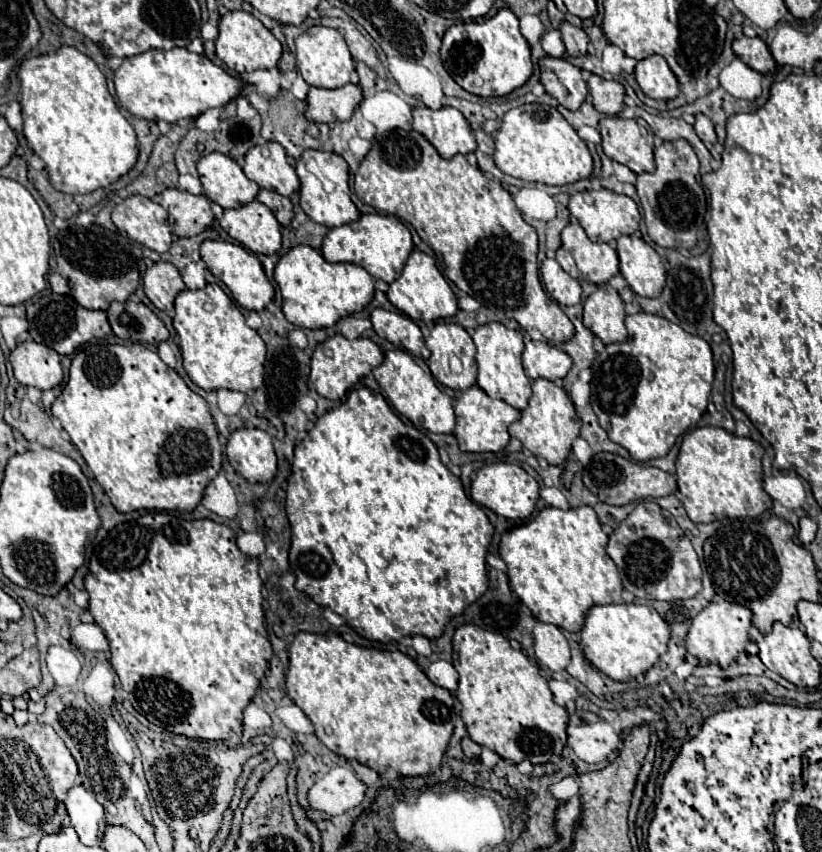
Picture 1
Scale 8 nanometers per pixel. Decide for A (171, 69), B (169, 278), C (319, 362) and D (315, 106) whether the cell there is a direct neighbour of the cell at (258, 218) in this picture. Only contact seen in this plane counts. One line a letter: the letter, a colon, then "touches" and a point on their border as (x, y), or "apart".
A: apart
B: apart
C: apart
D: apart

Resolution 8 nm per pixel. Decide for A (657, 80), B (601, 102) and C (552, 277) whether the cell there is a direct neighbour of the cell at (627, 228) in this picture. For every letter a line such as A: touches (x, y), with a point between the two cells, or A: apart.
A: apart
B: apart
C: apart

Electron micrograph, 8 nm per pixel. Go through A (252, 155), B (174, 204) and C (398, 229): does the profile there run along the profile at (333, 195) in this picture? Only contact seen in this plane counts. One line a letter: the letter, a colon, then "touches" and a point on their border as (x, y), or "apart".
A: touches (298, 178)
B: apart
C: touches (346, 223)

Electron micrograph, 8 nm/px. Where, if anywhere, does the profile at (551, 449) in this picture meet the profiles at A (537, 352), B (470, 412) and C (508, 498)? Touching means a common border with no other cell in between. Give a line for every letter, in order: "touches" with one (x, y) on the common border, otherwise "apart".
A: touches (545, 379)
B: touches (512, 422)
C: apart

